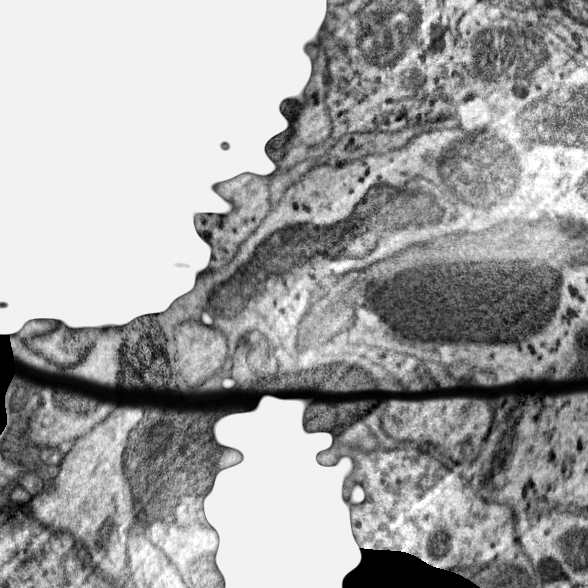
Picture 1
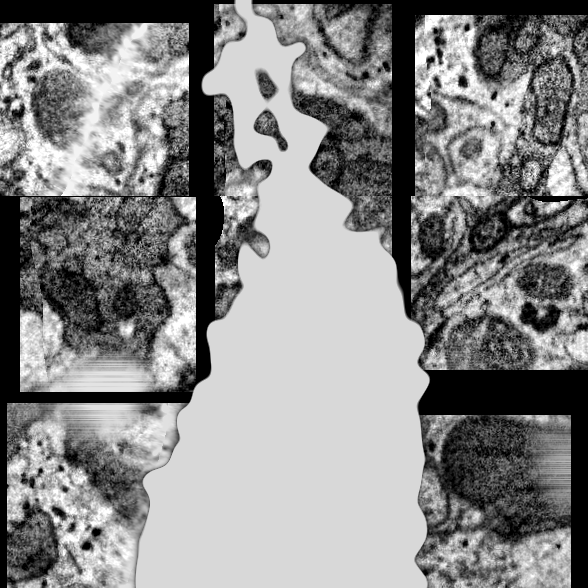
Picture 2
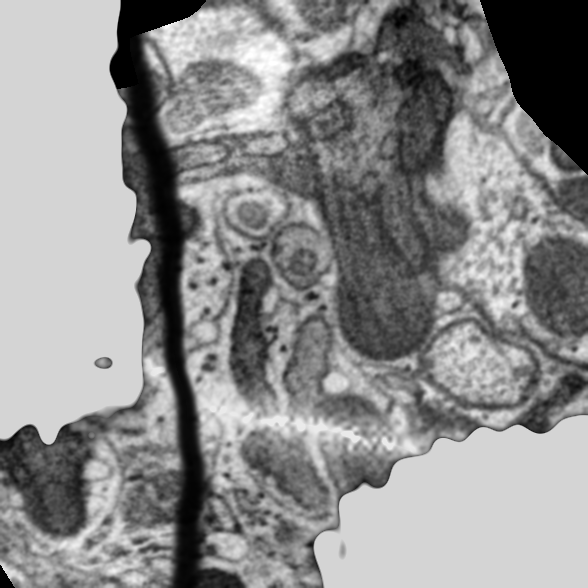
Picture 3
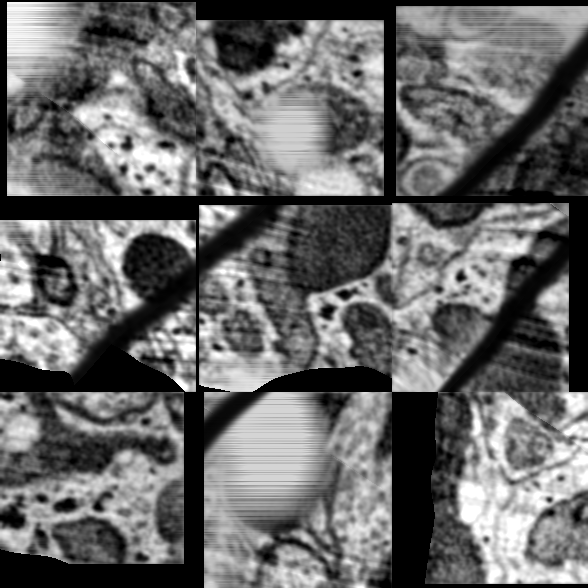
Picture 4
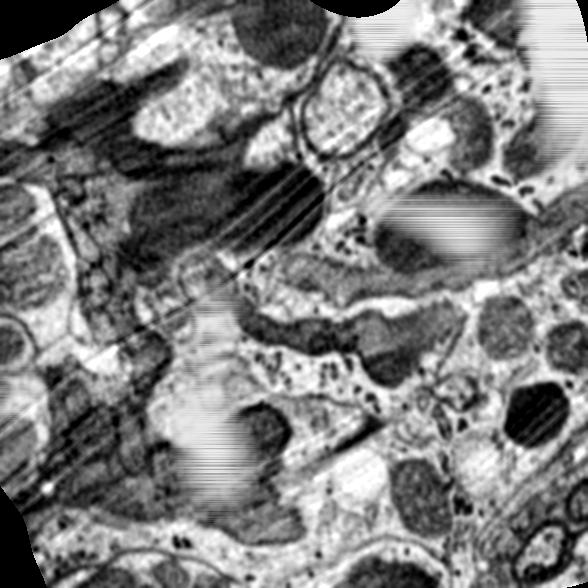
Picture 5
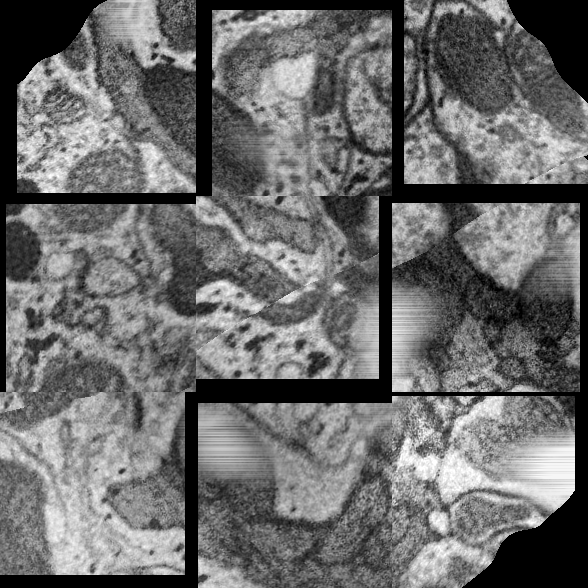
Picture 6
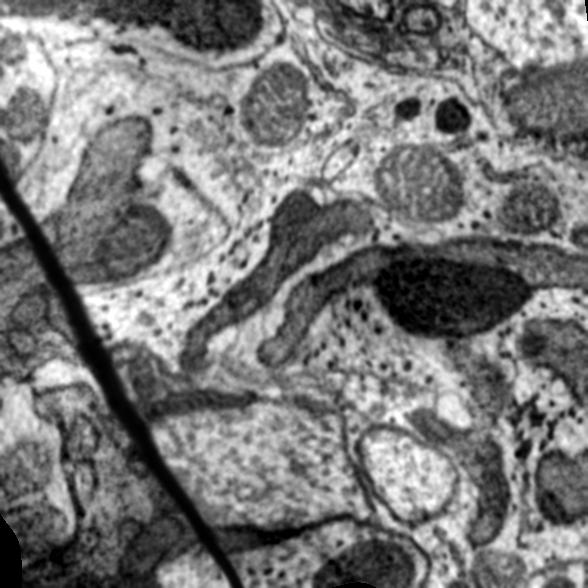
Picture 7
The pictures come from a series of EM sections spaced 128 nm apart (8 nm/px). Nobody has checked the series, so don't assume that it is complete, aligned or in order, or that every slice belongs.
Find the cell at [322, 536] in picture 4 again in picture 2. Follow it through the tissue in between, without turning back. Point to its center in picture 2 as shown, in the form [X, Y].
[473, 518]

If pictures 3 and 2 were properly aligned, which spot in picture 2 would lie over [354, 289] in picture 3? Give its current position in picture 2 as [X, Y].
[526, 436]

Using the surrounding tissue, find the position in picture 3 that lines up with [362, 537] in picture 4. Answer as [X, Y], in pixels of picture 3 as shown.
[484, 277]

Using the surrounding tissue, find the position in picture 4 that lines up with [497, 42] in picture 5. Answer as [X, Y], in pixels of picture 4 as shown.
[66, 523]

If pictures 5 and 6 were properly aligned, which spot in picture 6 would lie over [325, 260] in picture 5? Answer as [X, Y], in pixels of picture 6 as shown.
[295, 218]

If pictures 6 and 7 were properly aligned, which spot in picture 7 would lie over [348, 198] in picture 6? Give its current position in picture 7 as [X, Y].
[281, 424]

